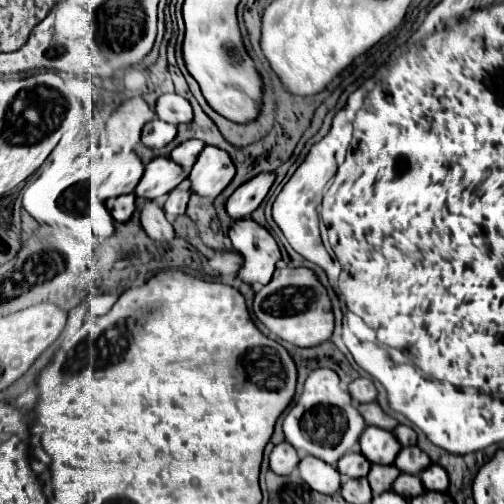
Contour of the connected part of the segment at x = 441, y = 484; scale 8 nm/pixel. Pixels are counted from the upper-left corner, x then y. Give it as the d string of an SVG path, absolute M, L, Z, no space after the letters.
M430 464L426 470L422 470L420 480L424 484L426 490L434 490L434 492L446 492L448 488L448 474L442 466L438 464Z

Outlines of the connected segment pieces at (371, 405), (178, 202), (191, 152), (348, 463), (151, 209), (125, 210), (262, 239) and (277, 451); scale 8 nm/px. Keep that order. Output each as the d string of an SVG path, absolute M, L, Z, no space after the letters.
M354 402L354 406L358 408L358 412L362 414L362 418L364 418L366 424L370 424L370 426L378 426L378 428L382 428L382 430L392 430L392 428L398 424L394 418L386 416L376 402L368 402L368 404L356 404L356 402Z
M174 188L168 198L166 198L166 204L164 204L164 210L166 214L170 216L178 216L178 214L186 214L186 206L188 206L188 200L190 200L190 192L184 192L180 188Z
M186 140L186 142L182 142L180 146L176 146L176 148L172 150L170 158L172 158L176 164L180 164L186 174L190 174L190 170L192 170L192 166L196 164L198 154L202 152L202 148L204 148L204 142L200 142L200 140Z
M348 452L338 460L338 472L350 478L362 478L370 470L370 462L360 452Z
M148 202L142 208L142 216L140 216L142 228L144 232L156 240L156 242L170 242L174 238L174 228L172 224L166 220L164 210L156 204L156 202Z
M126 194L126 196L116 196L106 202L106 208L110 210L112 218L116 222L128 222L136 210L136 196Z
M238 220L228 232L232 248L242 256L238 278L244 284L268 284L274 272L274 264L280 260L276 240L266 228L254 220Z
M288 442L274 446L274 450L270 452L270 468L276 474L290 474L298 466L298 462L300 462L300 458Z

